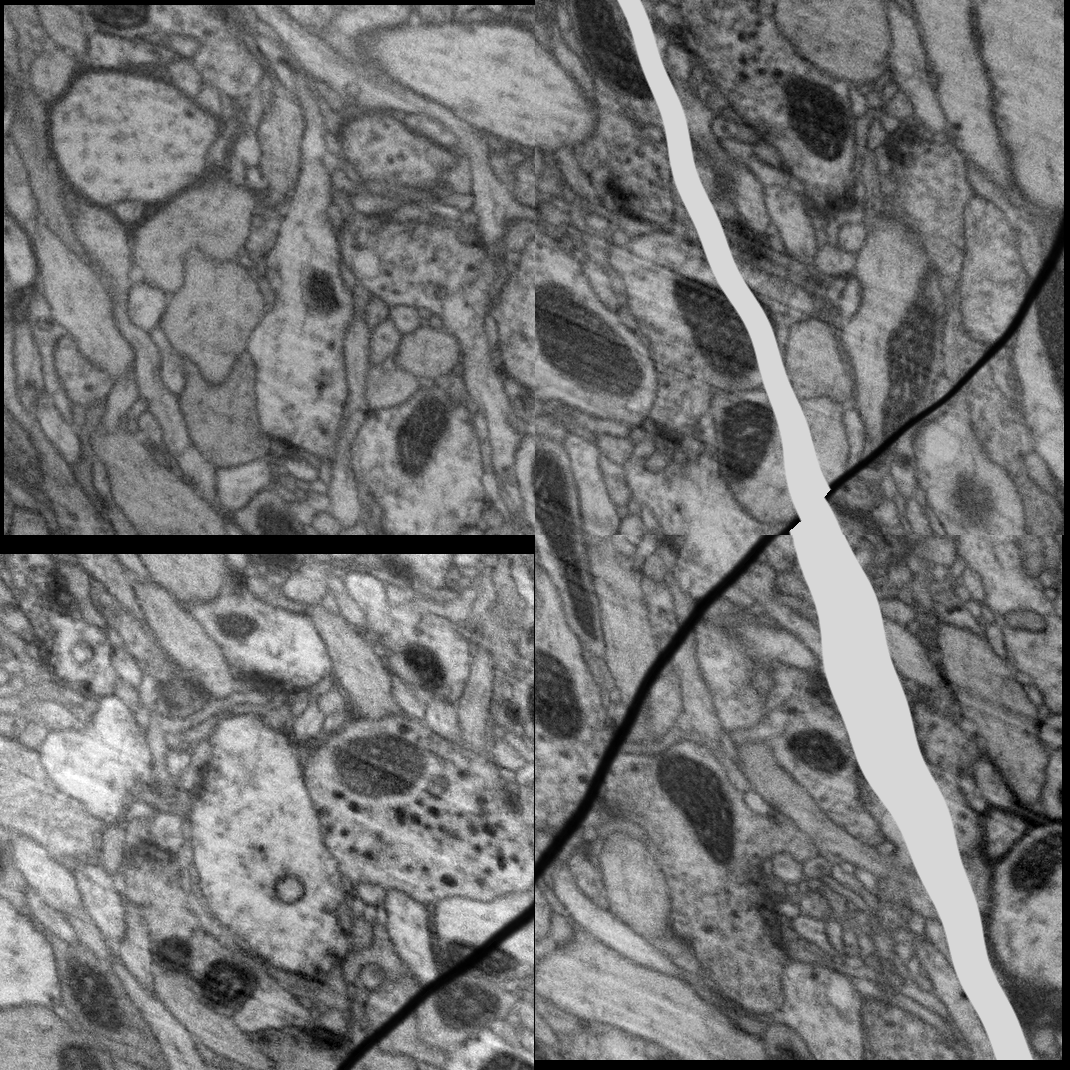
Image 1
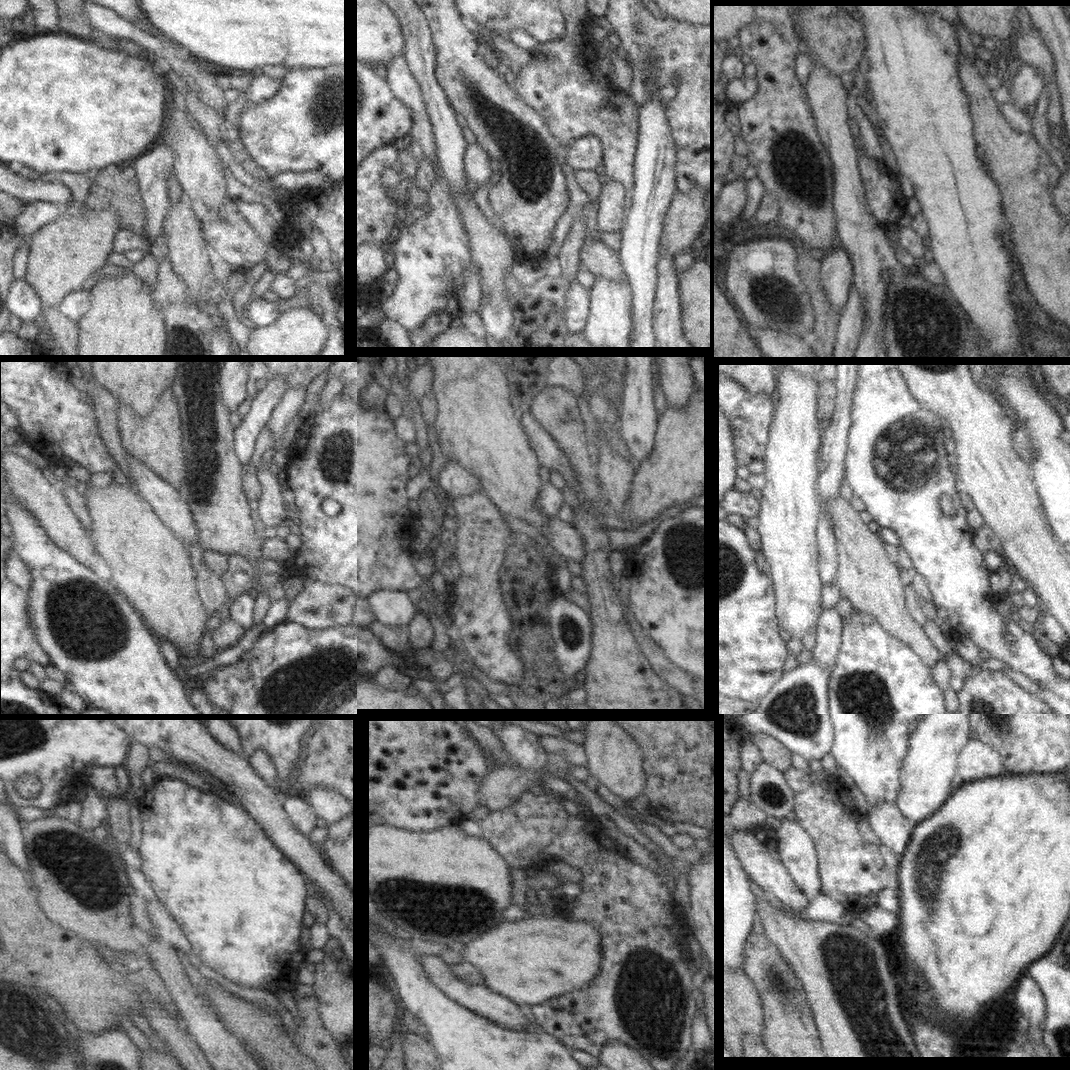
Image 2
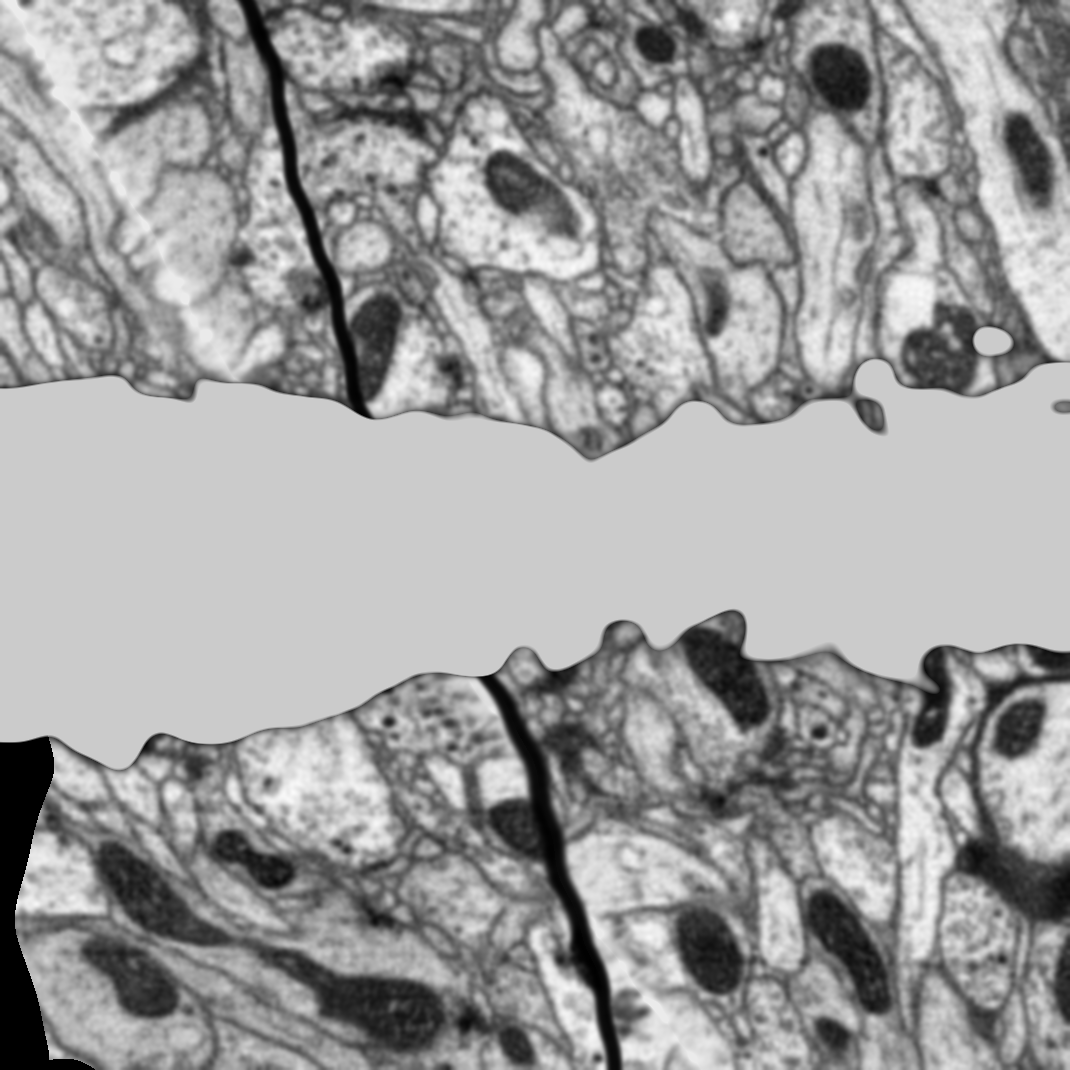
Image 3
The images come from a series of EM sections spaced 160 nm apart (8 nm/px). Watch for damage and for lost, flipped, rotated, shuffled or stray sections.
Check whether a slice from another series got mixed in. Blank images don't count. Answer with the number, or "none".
none

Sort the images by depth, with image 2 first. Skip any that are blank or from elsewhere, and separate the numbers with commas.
2, 3, 1

